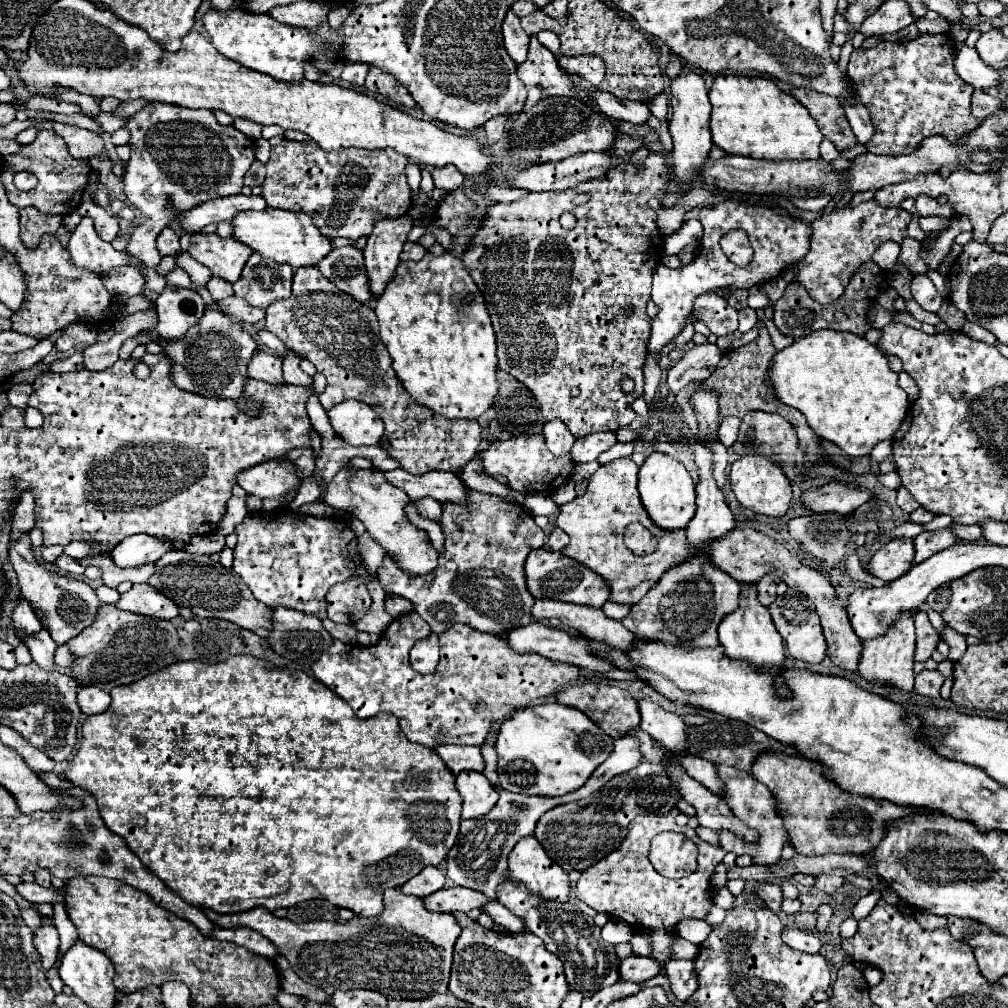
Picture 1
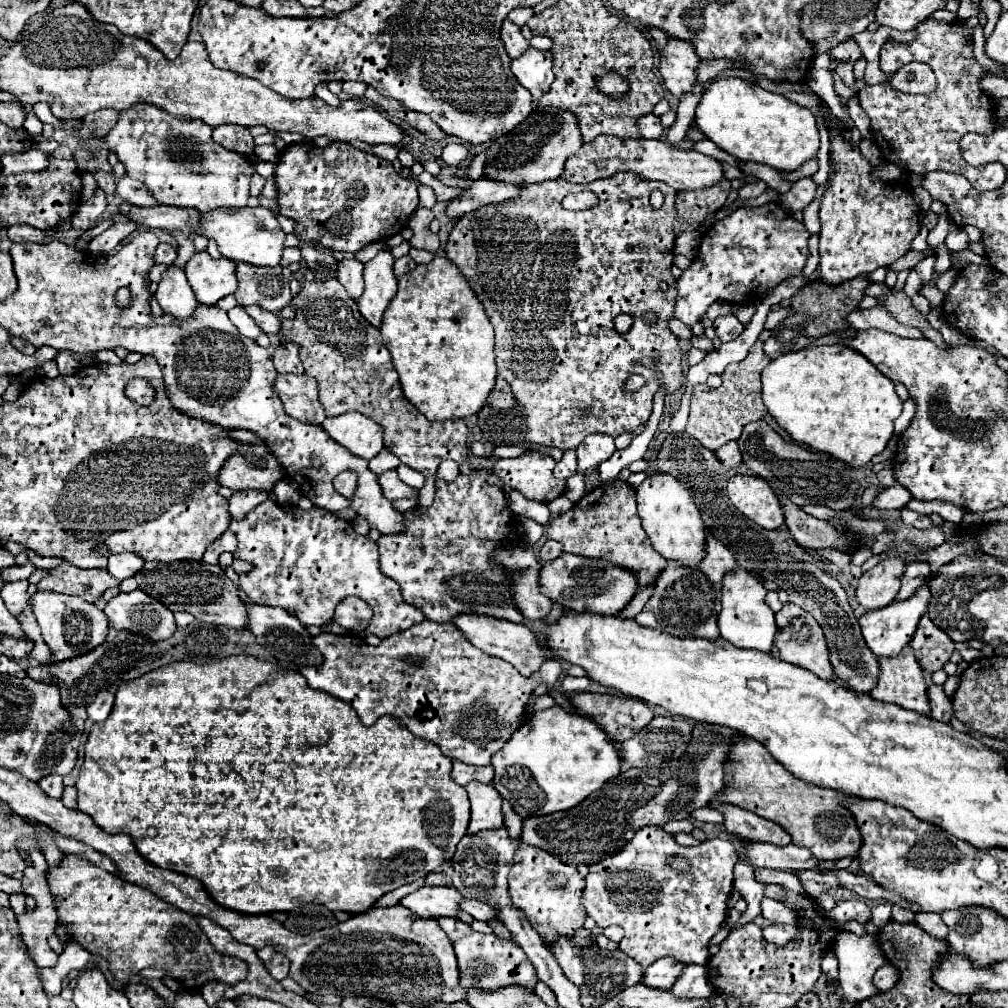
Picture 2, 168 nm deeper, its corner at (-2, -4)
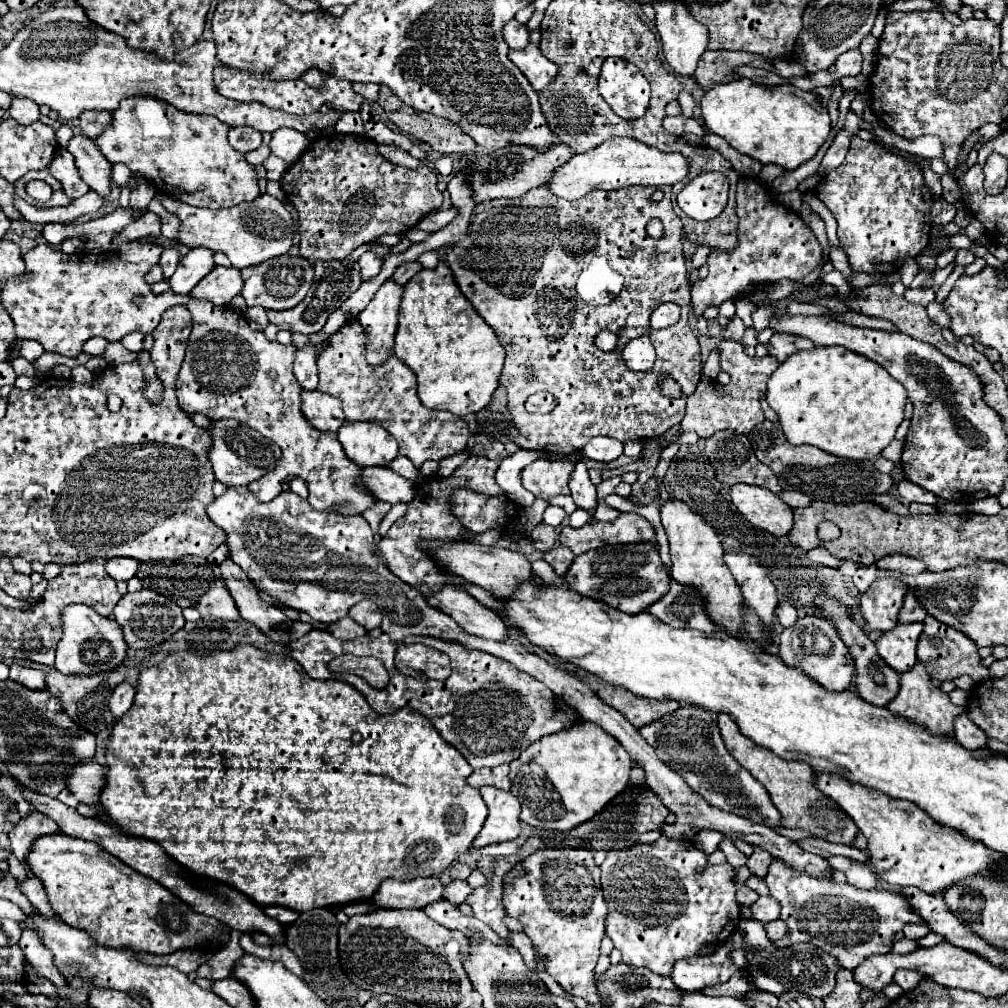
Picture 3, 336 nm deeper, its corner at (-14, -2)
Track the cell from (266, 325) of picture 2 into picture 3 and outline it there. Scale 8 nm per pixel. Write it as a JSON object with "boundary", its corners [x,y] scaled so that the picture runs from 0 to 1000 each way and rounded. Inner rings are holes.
{"boundary":[[[314,260],[313,262],[313,280],[309,284],[309,294],[301,296],[301,300],[297,300],[297,304],[289,306],[289,308],[281,308],[281,310],[265,308],[267,319],[271,319],[277,327],[313,331],[322,323],[326,312],[332,310],[358,284],[358,280],[360,278],[356,276],[356,270],[352,266],[340,266],[338,260]]]}

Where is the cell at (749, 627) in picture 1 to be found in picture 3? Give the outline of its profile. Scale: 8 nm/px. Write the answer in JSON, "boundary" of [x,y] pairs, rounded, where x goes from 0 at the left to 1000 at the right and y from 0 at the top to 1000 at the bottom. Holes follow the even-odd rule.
{"boundary":[[[725,546],[719,548],[719,560],[729,571],[737,593],[743,603],[751,607],[759,621],[767,621],[767,607],[771,603],[771,587],[767,577],[761,573],[759,563],[741,548]]]}

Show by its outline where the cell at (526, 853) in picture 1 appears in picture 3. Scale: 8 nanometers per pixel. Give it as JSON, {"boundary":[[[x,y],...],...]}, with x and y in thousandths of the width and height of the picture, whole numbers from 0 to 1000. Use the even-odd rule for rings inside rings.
{"boundary":[[[564,841],[533,843],[519,853],[519,865],[521,867],[513,869],[503,885],[499,883],[501,905],[519,915],[519,925],[529,935],[531,946],[541,954],[543,966],[547,966],[563,986],[576,988],[584,998],[592,998],[596,992],[588,962],[600,929],[602,897],[594,875],[596,863],[588,855],[588,845]]]}

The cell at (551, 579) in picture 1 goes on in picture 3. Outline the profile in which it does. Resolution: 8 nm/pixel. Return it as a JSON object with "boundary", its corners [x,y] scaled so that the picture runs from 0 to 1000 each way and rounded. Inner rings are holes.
{"boundary":[[[634,538],[622,542],[598,542],[572,552],[561,575],[576,591],[598,595],[600,599],[620,609],[634,609],[650,599],[654,593],[658,593],[658,589],[662,589],[666,569],[658,562],[650,540]]]}

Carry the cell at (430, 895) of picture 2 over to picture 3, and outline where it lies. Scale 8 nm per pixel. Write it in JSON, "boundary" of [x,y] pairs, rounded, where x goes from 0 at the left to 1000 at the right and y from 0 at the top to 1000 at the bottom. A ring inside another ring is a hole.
{"boundary":[[[384,871],[378,875],[376,883],[364,895],[370,897],[372,901],[392,903],[392,901],[420,901],[438,891],[439,877],[434,871],[410,871],[410,873]]]}

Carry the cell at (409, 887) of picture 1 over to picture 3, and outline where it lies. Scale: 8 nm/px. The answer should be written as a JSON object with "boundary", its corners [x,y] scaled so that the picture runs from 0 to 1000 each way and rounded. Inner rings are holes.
{"boundary":[[[451,855],[451,857],[445,861],[445,867],[447,867],[447,871],[463,873],[465,867],[467,867],[467,861],[465,861],[461,855]]]}

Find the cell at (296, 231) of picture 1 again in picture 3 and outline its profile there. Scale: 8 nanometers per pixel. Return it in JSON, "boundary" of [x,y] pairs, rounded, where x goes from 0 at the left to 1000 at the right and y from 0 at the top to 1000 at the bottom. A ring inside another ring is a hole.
{"boundary":[[[156,192],[154,196],[160,198],[166,210],[176,212],[180,218],[178,230],[174,234],[174,240],[186,244],[186,246],[207,246],[209,250],[221,250],[233,266],[245,266],[259,262],[267,256],[279,254],[289,246],[291,238],[291,218],[279,198],[259,192],[253,196],[253,200],[229,204],[229,206],[219,206],[219,208],[207,208],[207,206],[193,206],[188,204],[176,196],[170,196],[166,192]]]}

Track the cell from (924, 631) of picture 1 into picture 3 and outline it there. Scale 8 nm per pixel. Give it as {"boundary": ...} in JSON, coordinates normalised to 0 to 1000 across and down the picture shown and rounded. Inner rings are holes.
{"boundary":[[[924,611],[916,615],[916,627],[910,639],[910,653],[912,657],[918,659],[920,669],[926,675],[938,677],[938,675],[947,675],[951,671],[963,671],[965,677],[979,675],[981,663],[973,659],[973,651],[969,649],[969,645],[971,643],[967,641],[967,637],[963,637],[963,633],[959,633],[957,629],[951,629],[951,625],[945,625],[943,621],[936,621],[936,617]]]}

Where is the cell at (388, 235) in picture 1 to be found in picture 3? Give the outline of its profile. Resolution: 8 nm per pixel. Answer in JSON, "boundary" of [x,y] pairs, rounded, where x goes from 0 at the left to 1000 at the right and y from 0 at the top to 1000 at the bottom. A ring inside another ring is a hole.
{"boundary":[[[384,278],[356,312],[356,321],[364,331],[364,359],[368,363],[378,363],[390,351],[398,294],[400,284]]]}

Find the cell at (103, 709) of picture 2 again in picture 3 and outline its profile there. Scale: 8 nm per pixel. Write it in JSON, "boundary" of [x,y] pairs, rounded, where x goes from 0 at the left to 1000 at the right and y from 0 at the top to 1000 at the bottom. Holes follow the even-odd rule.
{"boundary":[[[120,677],[112,688],[110,688],[110,694],[108,694],[108,702],[110,706],[114,708],[114,712],[120,712],[132,698],[132,690],[134,690],[134,683],[126,677]]]}

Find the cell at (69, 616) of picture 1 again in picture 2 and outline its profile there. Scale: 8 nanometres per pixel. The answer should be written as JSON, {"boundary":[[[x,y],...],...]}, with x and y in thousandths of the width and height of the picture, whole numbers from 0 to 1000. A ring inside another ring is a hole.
{"boundary":[[[37,585],[31,591],[31,601],[33,601],[33,609],[39,617],[39,623],[43,627],[43,635],[53,645],[51,657],[61,657],[61,655],[84,649],[104,635],[108,619],[106,619],[104,607],[96,599],[78,595],[78,591],[64,591],[59,587]]]}

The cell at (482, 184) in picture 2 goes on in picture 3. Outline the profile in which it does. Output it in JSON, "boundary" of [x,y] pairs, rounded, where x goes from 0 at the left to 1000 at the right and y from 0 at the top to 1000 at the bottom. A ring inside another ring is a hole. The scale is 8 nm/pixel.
{"boundary":[[[451,206],[432,208],[432,210],[424,212],[424,214],[414,222],[414,226],[416,226],[416,228],[422,228],[422,230],[434,230],[434,228],[441,226],[441,224],[451,216],[451,212],[453,212]]]}

